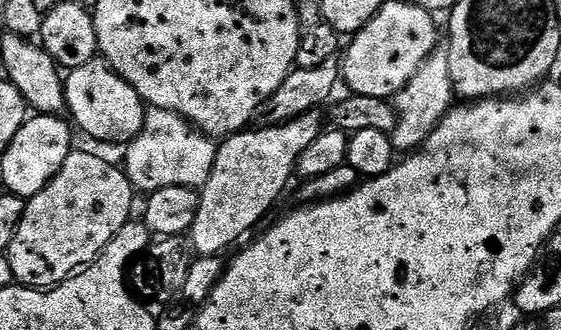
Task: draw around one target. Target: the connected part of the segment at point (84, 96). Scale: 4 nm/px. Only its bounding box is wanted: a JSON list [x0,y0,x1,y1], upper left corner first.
[64,58,146,146]

